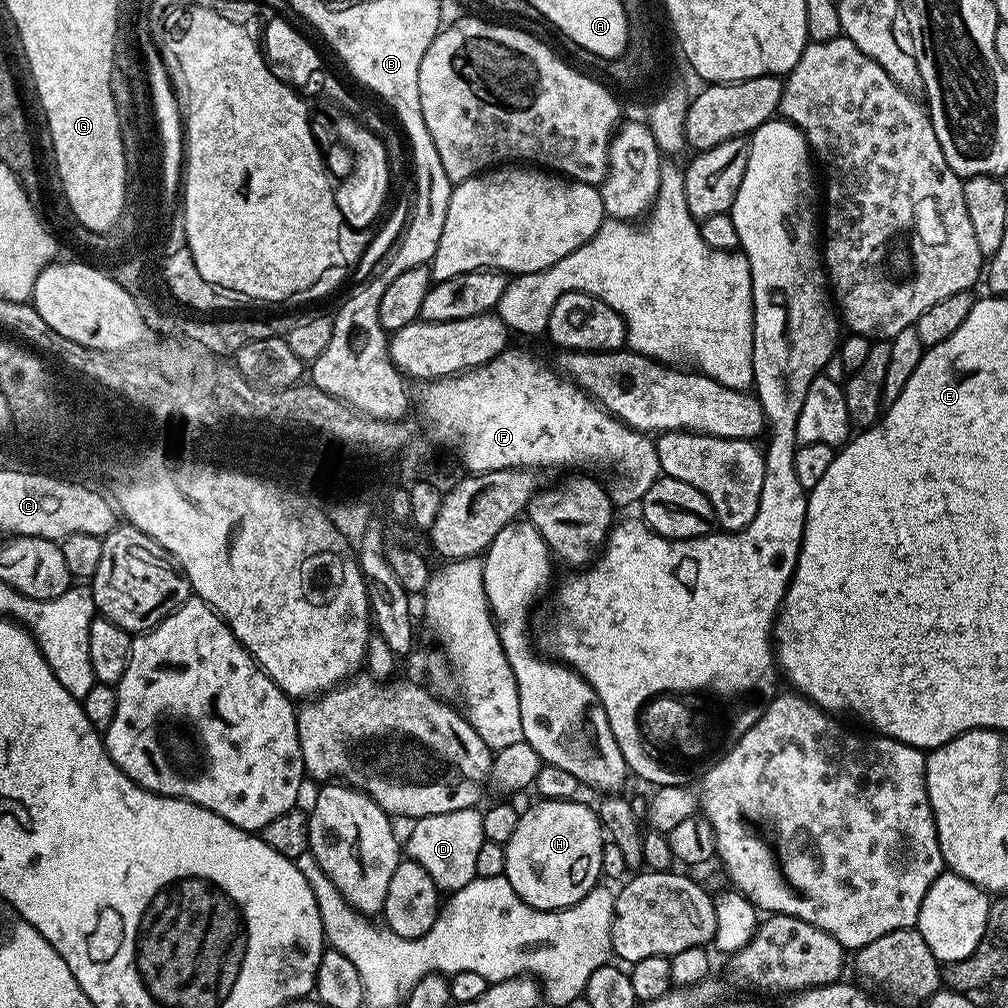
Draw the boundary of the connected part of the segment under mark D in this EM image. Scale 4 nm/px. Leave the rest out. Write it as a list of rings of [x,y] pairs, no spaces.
[[[477,807],[423,816],[411,825],[408,840],[405,839],[404,850],[407,857],[418,862],[441,891],[451,894],[462,889],[477,876],[475,858],[479,847],[485,842],[482,830],[483,816]]]

